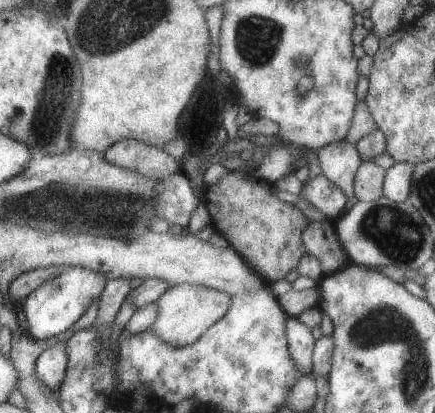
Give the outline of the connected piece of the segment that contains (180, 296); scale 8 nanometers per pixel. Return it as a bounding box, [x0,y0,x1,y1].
[150,283,231,349]

